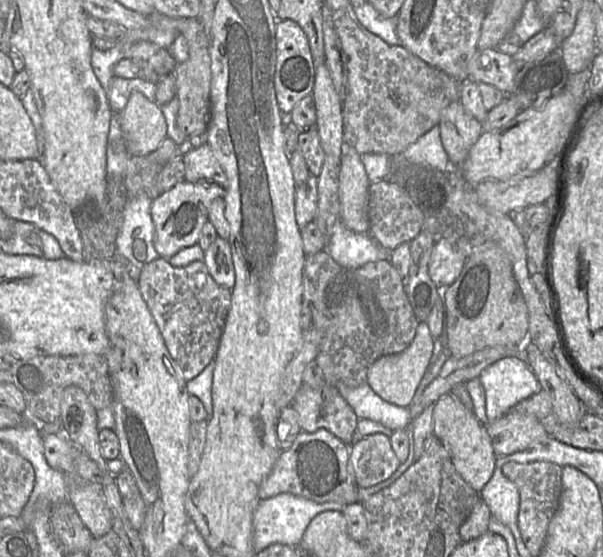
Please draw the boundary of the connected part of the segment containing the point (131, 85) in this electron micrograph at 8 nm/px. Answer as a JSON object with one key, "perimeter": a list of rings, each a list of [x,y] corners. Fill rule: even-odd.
{"perimeter":[[[113,76],[108,91],[108,101],[113,112],[119,113],[129,101],[132,92],[138,91],[147,99],[155,101],[156,84],[140,78],[126,79]]]}

